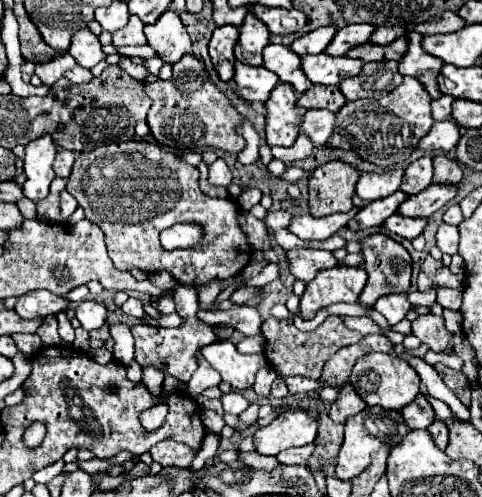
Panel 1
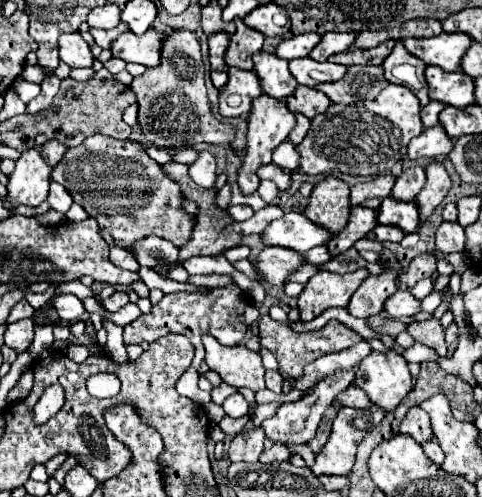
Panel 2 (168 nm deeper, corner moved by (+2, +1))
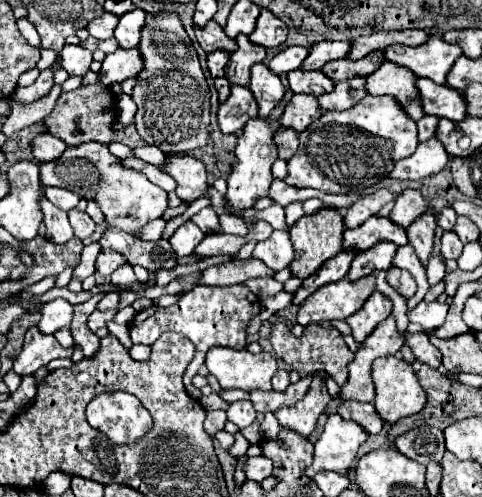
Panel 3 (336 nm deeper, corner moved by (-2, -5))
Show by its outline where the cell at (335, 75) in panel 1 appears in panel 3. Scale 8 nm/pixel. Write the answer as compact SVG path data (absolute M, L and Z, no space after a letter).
M290 71L288 73L288 85L294 93L308 93L308 95L324 95L334 91L334 81L328 79L322 71Z

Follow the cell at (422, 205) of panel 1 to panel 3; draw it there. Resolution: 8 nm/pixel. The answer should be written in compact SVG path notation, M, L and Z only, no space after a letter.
M378 215L364 221L360 227L344 231L344 249L354 247L358 251L364 251L376 245L378 241L392 241L396 245L406 245L408 235L404 227L396 227L394 221L390 221L388 217L378 217Z

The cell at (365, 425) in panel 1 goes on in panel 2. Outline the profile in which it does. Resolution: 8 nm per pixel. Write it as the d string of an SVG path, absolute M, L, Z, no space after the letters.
M344 407L338 411L336 419L332 421L332 433L326 445L314 455L314 465L310 467L314 475L348 475L356 447L364 439L370 427L382 421L382 411L376 409L350 409Z

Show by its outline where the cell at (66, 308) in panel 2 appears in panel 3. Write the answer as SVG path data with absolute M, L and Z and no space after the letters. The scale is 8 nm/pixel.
M54 299L50 303L44 303L42 319L36 325L42 333L54 333L62 327L70 327L74 319L74 307L66 299Z

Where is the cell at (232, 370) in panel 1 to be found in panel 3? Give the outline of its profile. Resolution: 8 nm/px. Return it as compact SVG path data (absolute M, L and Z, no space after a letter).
M212 347L206 355L206 367L222 389L270 391L270 379L276 373L278 363L276 357L266 351L254 355L248 349Z

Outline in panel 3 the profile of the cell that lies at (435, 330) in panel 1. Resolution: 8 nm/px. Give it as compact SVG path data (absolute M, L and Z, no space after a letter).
M408 333L406 335L406 343L410 345L416 361L426 363L430 367L438 367L442 363L442 355L440 351L430 343L426 333Z

